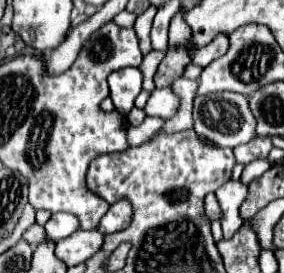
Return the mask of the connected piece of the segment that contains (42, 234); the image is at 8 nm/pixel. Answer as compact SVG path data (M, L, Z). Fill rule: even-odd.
M32 225L26 233L24 233L24 239L32 245L32 247L36 247L40 241L44 241L46 239L46 231L44 231L44 227L42 225Z

